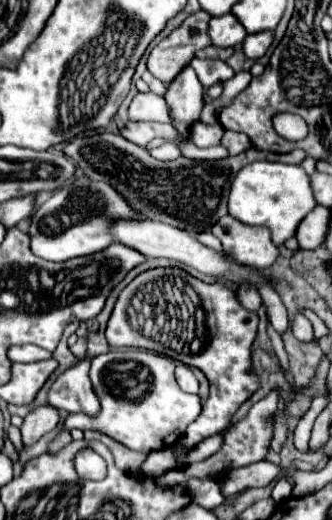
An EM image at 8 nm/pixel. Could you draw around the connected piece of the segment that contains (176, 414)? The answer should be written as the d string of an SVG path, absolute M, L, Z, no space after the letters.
M118 349L118 351L108 351L104 355L98 355L92 359L90 379L92 379L94 393L100 401L100 413L94 417L84 415L84 413L70 413L64 422L62 431L48 443L46 453L54 455L54 453L60 453L66 445L70 445L72 429L82 429L82 431L94 429L94 431L100 431L100 433L116 439L118 443L122 443L134 451L152 453L152 451L166 449L170 445L174 445L184 435L188 423L192 423L200 415L200 397L184 393L174 379L174 361L170 357L158 355L154 351Z

